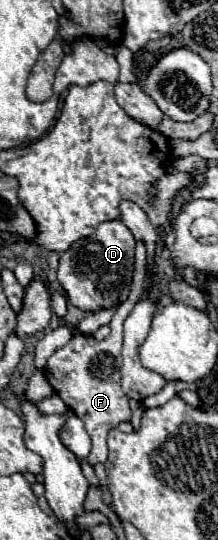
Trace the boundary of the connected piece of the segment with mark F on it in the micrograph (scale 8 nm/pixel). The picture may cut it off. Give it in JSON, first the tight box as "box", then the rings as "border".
{"box":[44,243,146,465],"border":[[[138,243],[136,255],[134,255],[134,277],[132,277],[130,293],[128,293],[128,299],[116,309],[116,313],[110,321],[110,329],[112,329],[110,335],[104,341],[96,341],[94,337],[72,337],[72,341],[66,347],[58,349],[48,359],[46,369],[44,369],[48,383],[62,397],[62,401],[84,421],[86,431],[90,433],[92,451],[86,459],[90,465],[106,461],[106,457],[108,457],[108,445],[106,445],[108,431],[118,427],[122,421],[130,421],[130,417],[132,417],[128,397],[124,395],[124,391],[120,387],[122,323],[128,317],[128,313],[132,311],[132,307],[136,305],[136,301],[140,299],[140,295],[144,291],[144,279],[146,279],[146,251],[144,251],[142,243]]]}

